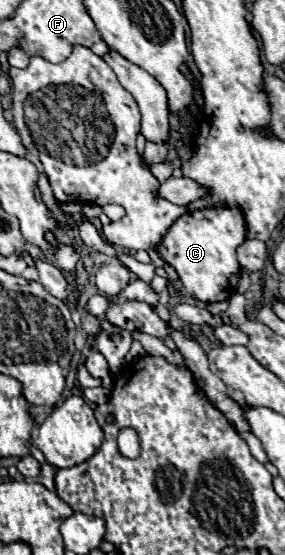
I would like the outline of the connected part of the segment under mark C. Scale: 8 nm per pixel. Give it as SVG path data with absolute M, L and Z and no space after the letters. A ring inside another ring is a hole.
M209 206L195 212L185 212L169 232L163 236L157 246L159 256L171 264L185 290L199 302L211 304L219 300L227 300L235 294L237 282L241 276L241 266L237 260L237 248L247 240L247 224L245 216L239 208L221 208Z

